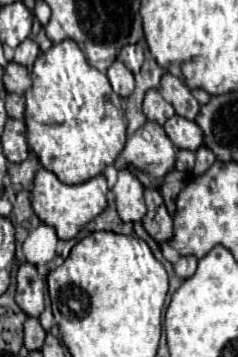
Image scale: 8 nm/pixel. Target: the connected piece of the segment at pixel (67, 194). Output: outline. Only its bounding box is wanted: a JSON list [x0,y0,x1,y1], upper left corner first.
[30,168,108,240]

